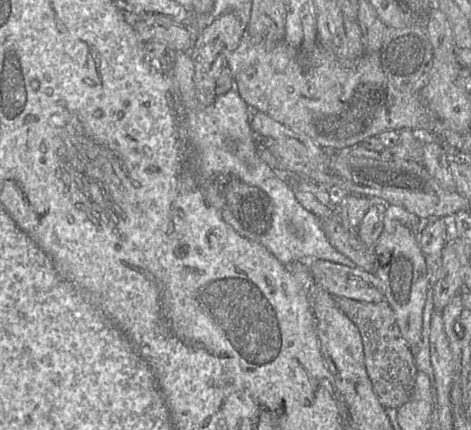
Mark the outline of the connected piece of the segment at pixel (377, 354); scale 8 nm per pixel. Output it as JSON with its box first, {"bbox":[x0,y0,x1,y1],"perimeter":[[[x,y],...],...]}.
{"bbox":[333,297,417,408],"perimeter":[[[333,297],[337,307],[355,324],[360,333],[367,375],[378,401],[384,408],[399,408],[412,394],[417,370],[413,352],[401,335],[390,306],[385,300],[371,303]]]}

